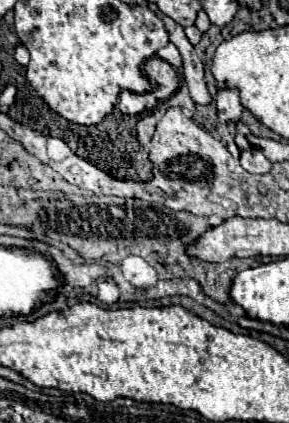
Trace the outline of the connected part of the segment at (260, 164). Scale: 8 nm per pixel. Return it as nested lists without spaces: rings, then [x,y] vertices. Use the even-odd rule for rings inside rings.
[[[249,148],[245,152],[241,152],[241,158],[239,158],[241,166],[251,172],[251,174],[267,174],[271,170],[271,162],[263,156],[261,150],[257,148]]]

